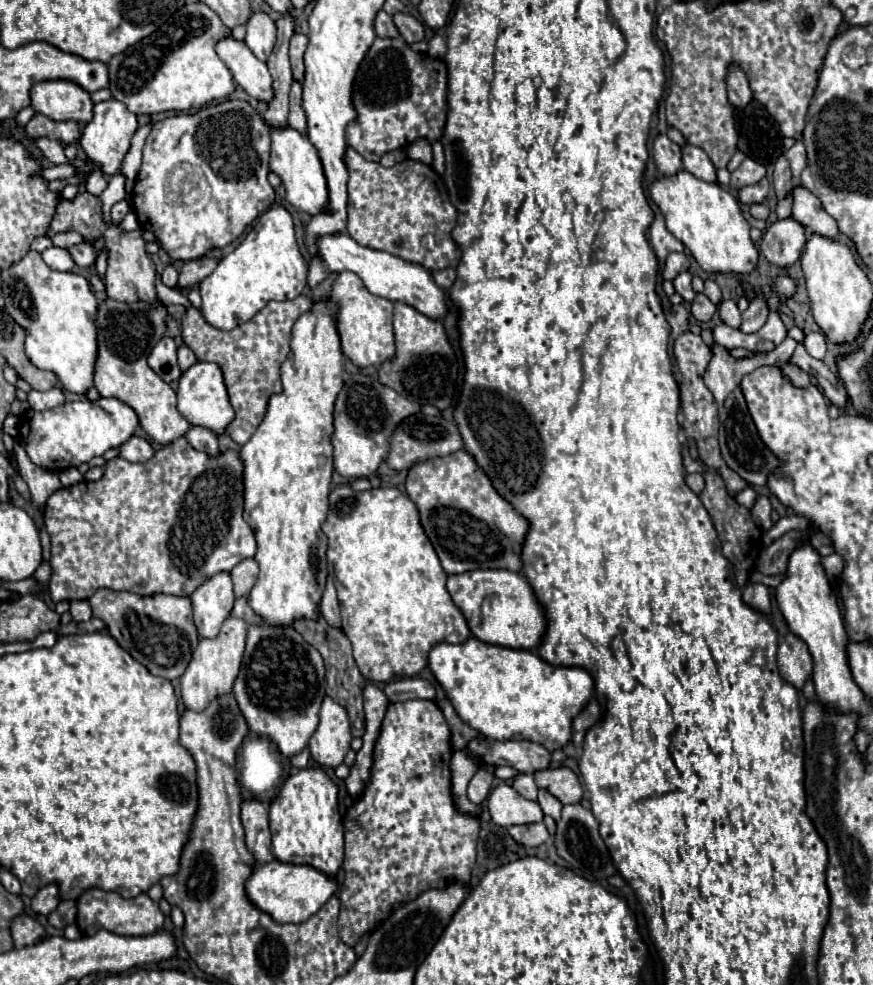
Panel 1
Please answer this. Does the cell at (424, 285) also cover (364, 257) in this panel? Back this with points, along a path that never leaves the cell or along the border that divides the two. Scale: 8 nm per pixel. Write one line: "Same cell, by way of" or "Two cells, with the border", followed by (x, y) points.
Same cell, by way of (395, 269)

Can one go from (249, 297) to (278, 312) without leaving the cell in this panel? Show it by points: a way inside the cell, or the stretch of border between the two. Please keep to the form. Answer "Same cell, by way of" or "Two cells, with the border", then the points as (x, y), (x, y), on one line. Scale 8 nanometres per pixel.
Two cells, with the border (228, 331), (252, 319), (270, 301), (287, 301), (307, 293)

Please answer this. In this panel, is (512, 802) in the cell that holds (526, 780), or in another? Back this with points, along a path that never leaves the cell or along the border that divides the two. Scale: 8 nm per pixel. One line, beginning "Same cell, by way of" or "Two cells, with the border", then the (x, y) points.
Two cells, with the border (512, 785), (513, 788), (516, 791), (518, 791), (520, 795), (522, 795), (522, 797), (525, 797), (526, 799), (531, 799), (532, 801), (537, 800)

